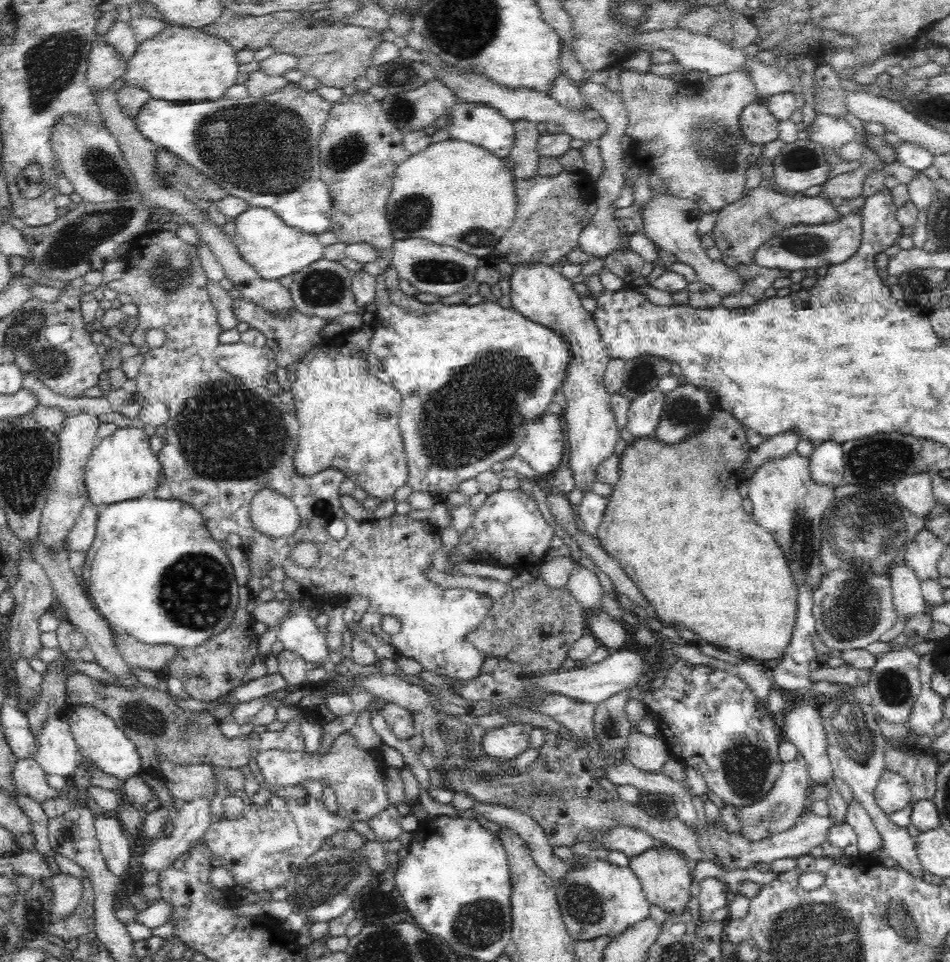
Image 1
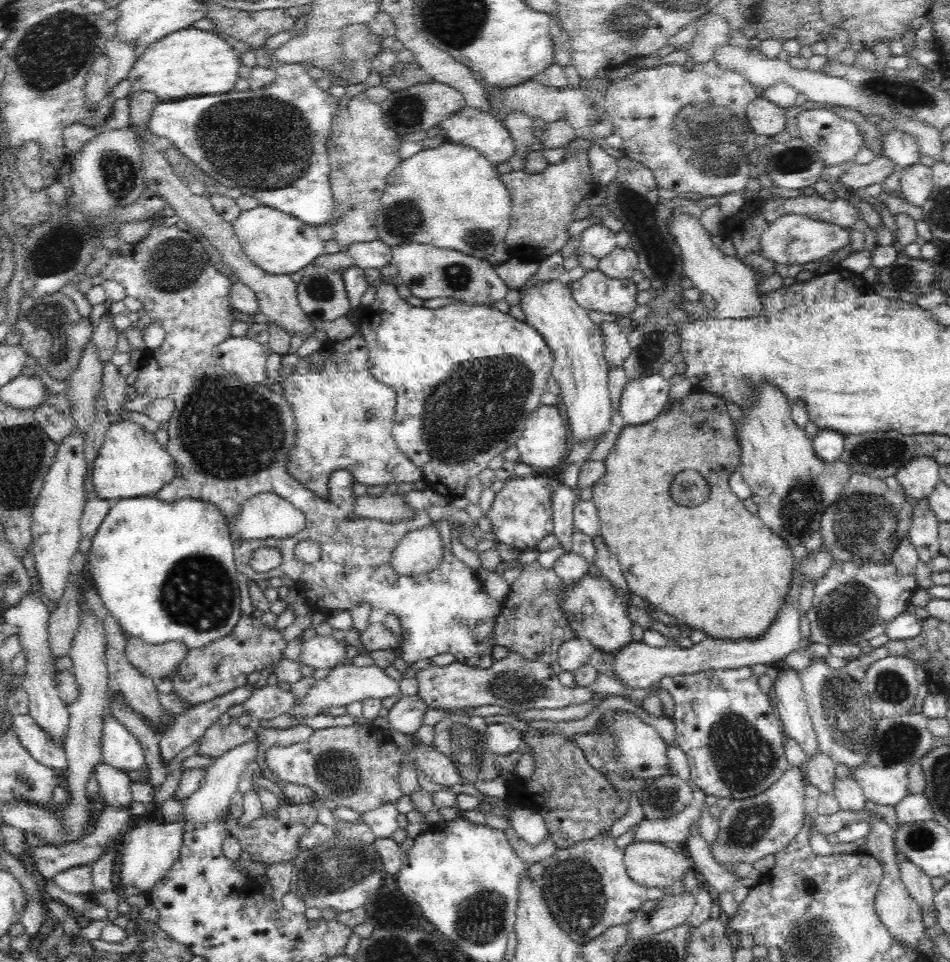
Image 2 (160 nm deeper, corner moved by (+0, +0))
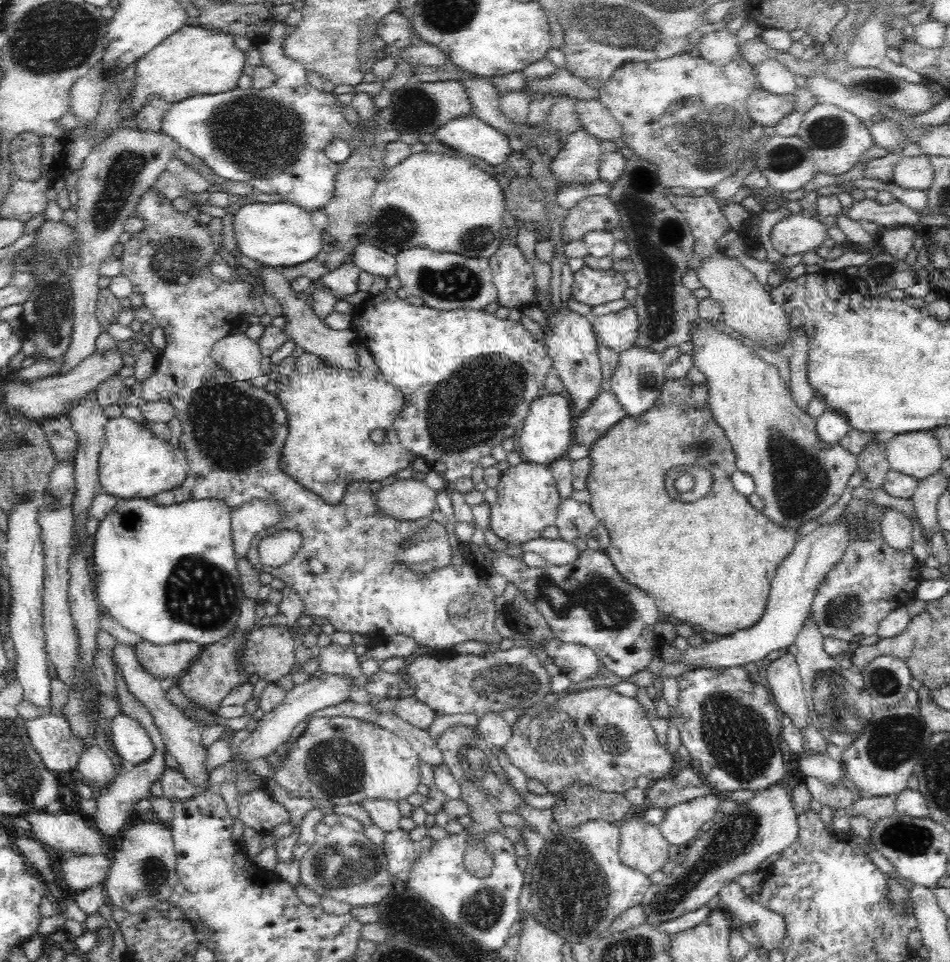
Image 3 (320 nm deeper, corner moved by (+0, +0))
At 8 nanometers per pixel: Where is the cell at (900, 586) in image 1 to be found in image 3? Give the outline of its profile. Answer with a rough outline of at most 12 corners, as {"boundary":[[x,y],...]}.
{"boundary":[[886,507],[877,527],[886,543],[911,549],[912,521]]}

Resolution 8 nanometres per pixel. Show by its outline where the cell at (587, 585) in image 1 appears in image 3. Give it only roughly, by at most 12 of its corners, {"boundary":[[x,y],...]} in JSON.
{"boundary":[[538,537],[522,543],[524,552],[550,566],[574,564],[574,543]]}

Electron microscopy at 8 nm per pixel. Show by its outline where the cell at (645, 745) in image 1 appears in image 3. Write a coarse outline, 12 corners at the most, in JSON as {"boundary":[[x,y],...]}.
{"boundary":[[588,688],[518,715],[502,751],[550,793],[670,774],[635,697]]}

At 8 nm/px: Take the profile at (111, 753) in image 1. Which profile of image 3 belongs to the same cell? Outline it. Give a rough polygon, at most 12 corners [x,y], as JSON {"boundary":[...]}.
{"boundary":[[120,712],[112,746],[128,766],[152,756],[154,743],[136,719]]}

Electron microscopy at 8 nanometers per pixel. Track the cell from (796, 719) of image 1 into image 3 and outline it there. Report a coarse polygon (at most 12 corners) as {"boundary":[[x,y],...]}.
{"boundary":[[794,654],[763,664],[763,680],[782,715],[810,723]]}

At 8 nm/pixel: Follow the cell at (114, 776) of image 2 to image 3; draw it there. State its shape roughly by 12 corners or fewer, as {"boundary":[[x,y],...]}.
{"boundary":[[98,745],[84,751],[74,769],[84,778],[110,786],[112,758]]}

